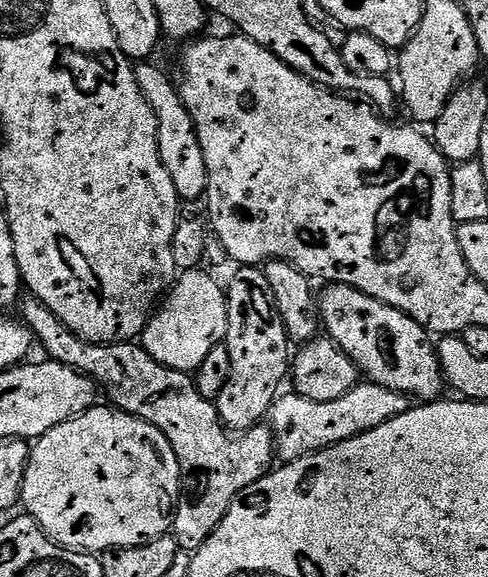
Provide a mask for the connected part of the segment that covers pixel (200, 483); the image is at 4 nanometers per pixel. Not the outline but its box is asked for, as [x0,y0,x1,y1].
[17,292,277,552]

